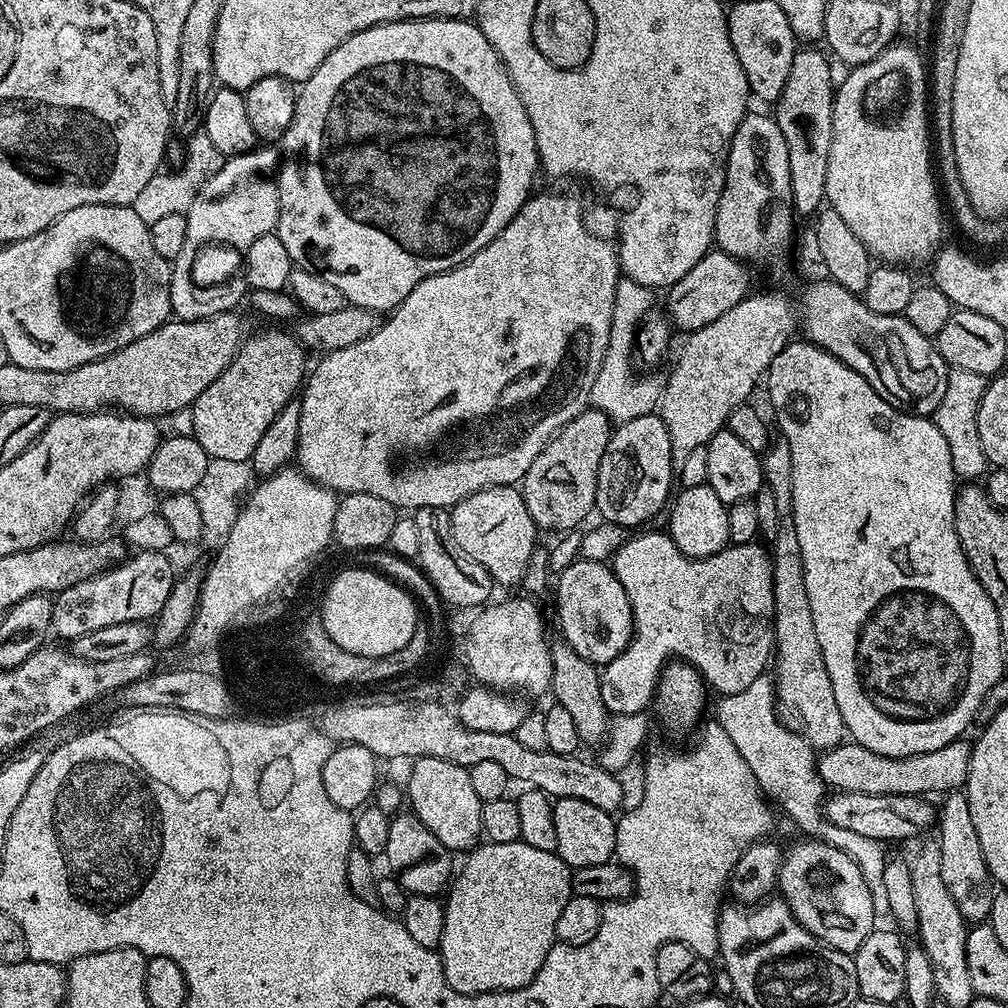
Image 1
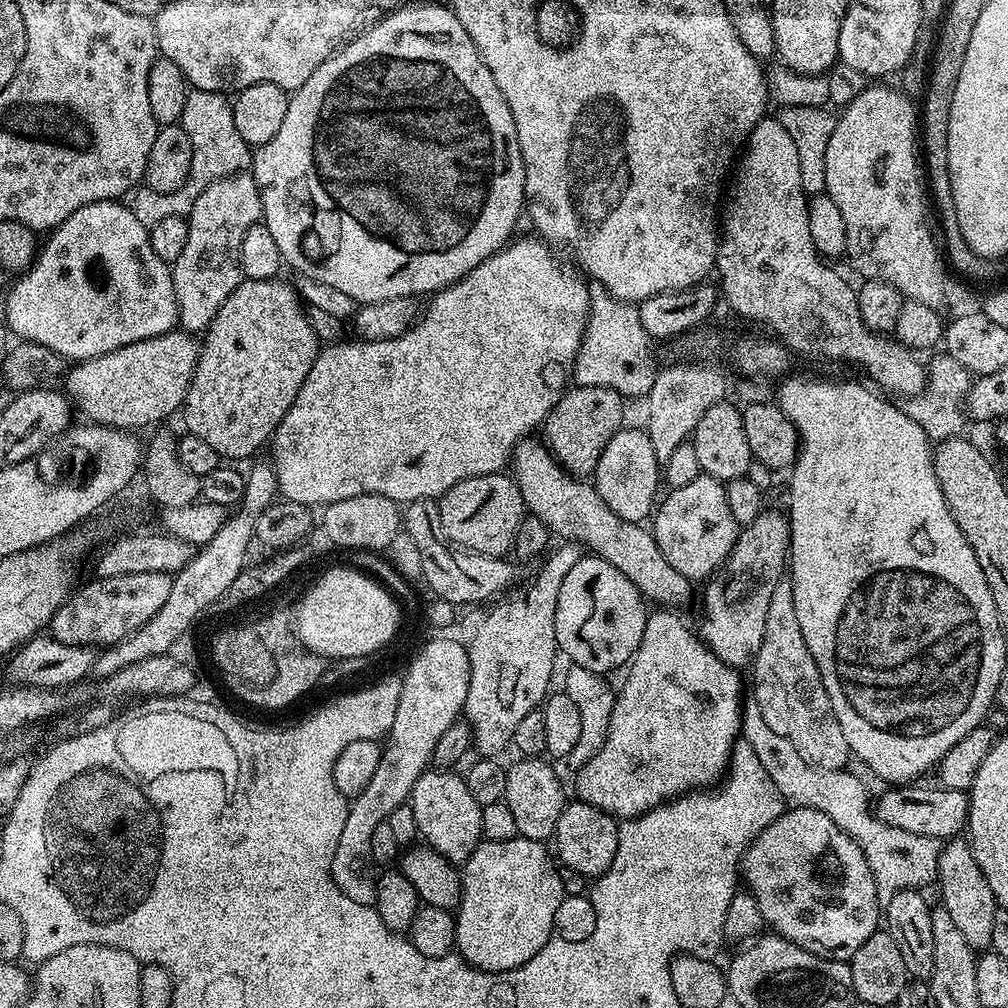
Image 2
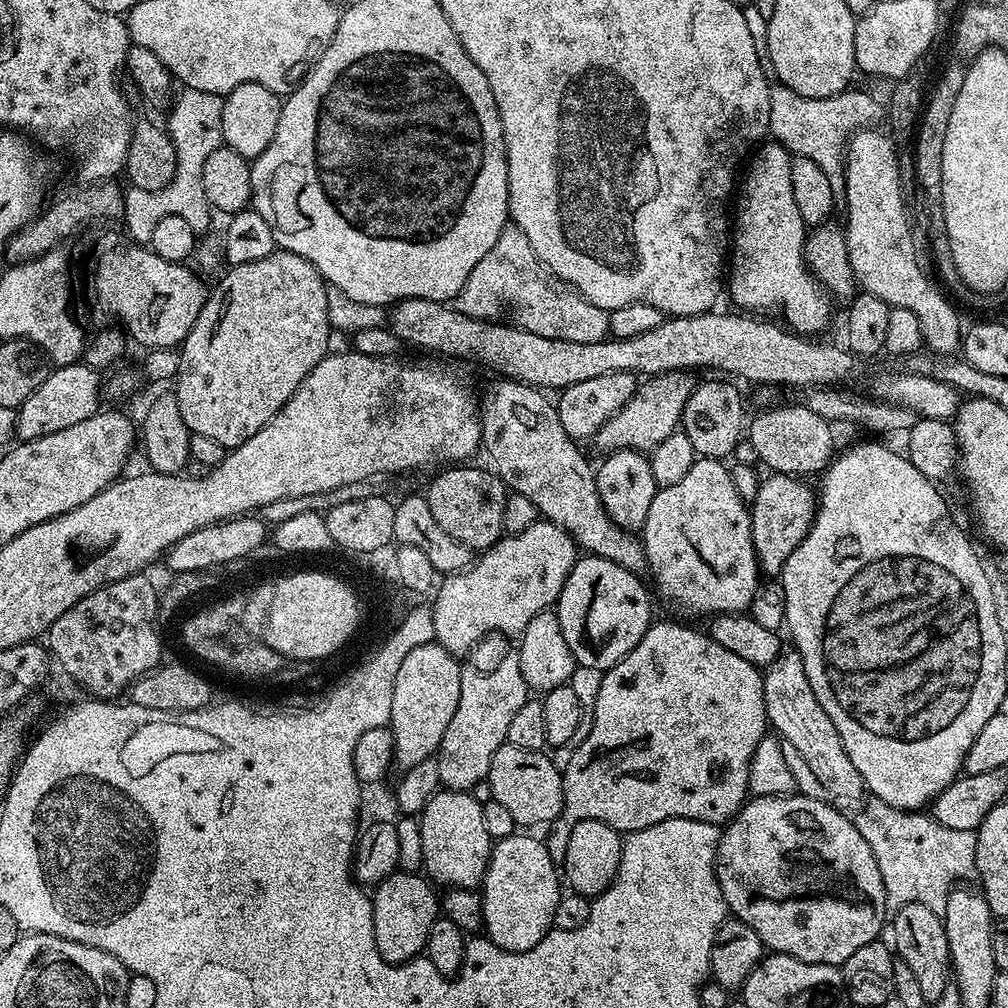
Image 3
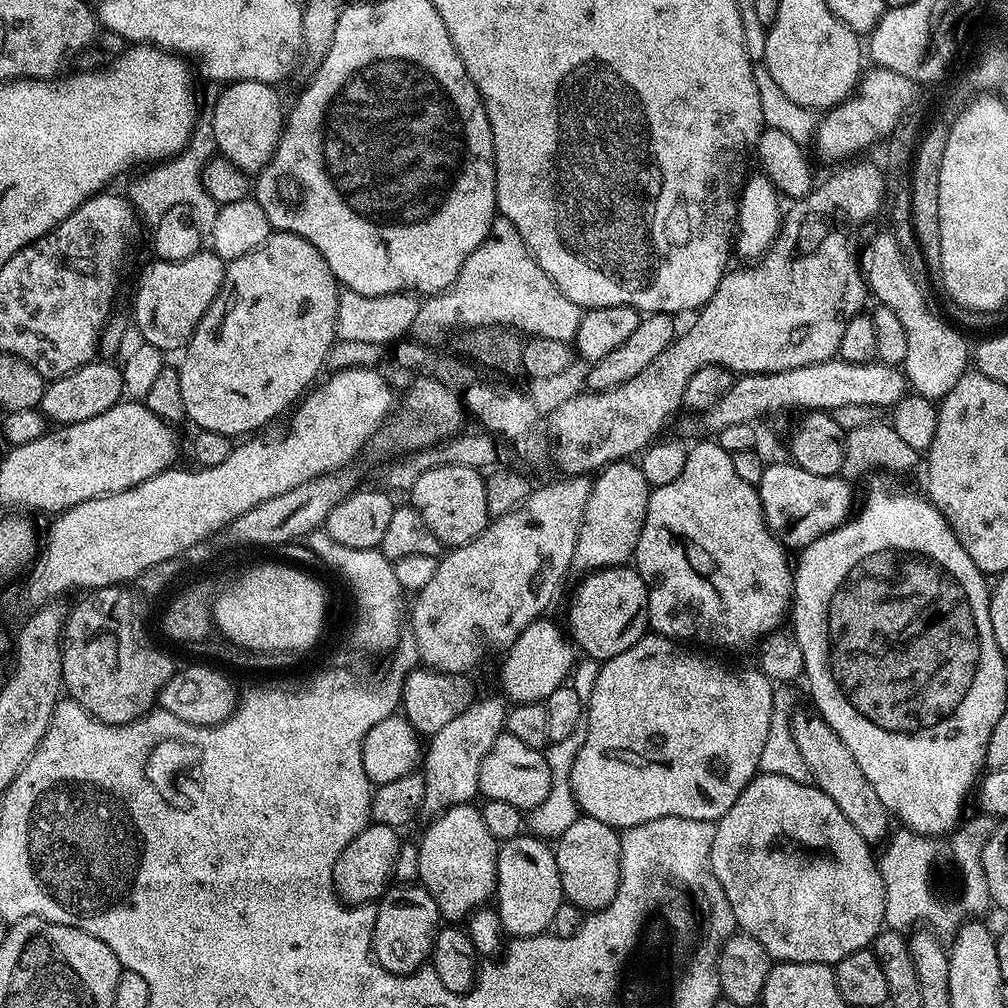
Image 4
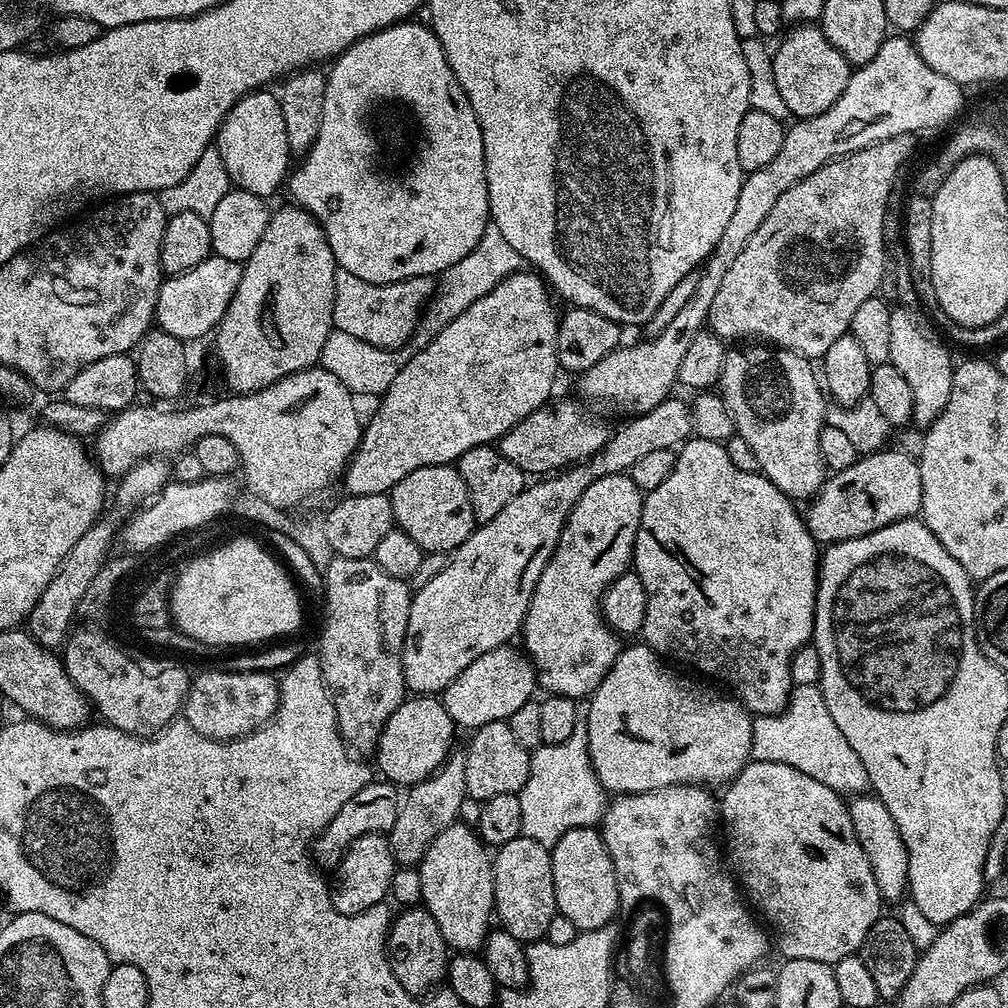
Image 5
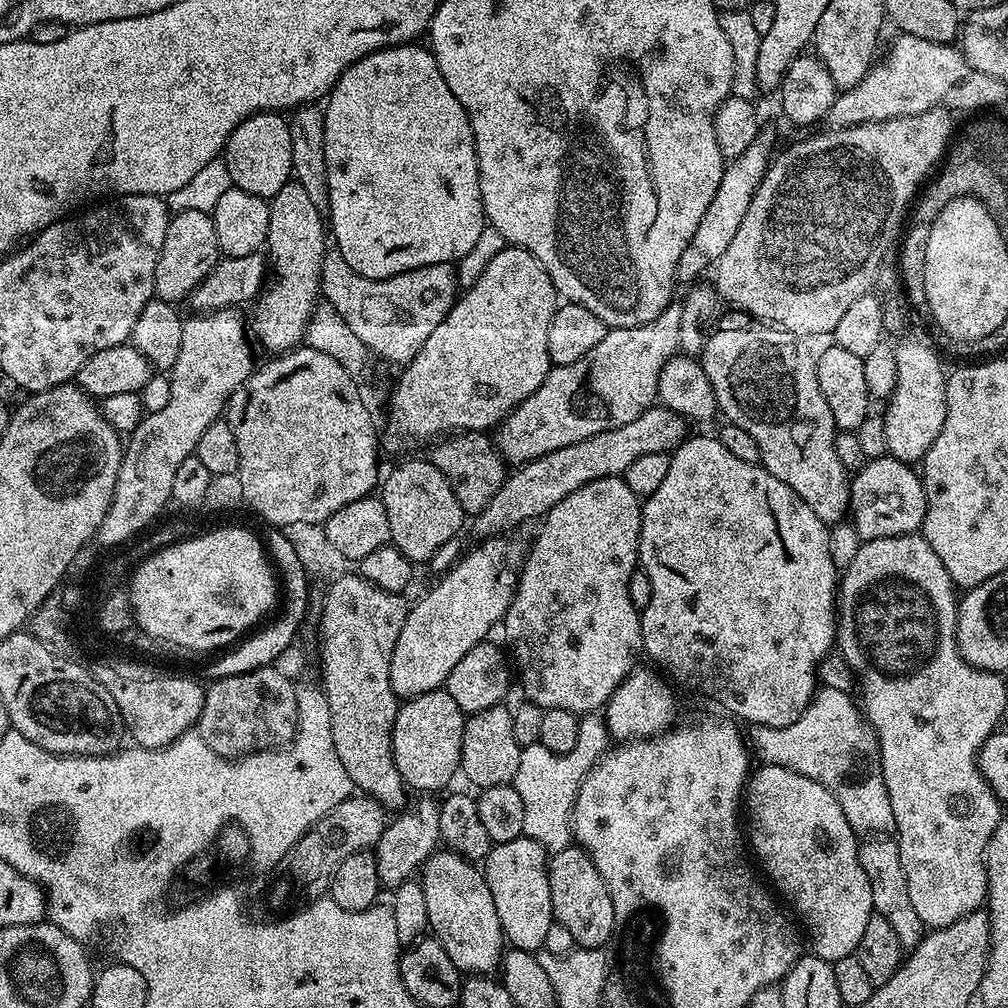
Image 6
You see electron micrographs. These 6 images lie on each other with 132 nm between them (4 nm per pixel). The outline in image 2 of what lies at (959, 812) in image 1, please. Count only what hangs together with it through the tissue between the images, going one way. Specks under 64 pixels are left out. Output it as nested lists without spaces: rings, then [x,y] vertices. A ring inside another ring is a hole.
[[[953,838],[941,847],[936,875],[940,884],[939,903],[950,914],[950,918],[954,918],[966,942],[970,942],[970,946],[977,950],[991,949],[998,905],[994,890],[990,890],[990,882],[986,882],[986,874],[982,874],[978,862],[974,862],[972,845],[967,839]]]

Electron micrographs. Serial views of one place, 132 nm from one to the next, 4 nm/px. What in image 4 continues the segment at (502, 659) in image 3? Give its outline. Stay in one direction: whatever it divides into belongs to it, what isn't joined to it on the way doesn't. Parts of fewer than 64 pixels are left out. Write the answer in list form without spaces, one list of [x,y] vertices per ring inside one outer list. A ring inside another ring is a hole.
[[[482,700],[474,702],[458,718],[453,718],[442,726],[442,730],[431,733],[426,751],[422,756],[422,775],[424,778],[425,813],[439,814],[445,808],[453,808],[459,804],[472,804],[477,799],[478,770],[480,759],[494,746],[496,737],[504,732],[506,706],[498,700]]]

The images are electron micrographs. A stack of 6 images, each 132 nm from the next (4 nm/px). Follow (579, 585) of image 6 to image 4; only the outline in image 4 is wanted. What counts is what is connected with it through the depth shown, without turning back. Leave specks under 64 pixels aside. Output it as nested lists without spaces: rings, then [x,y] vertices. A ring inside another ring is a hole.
[[[617,460],[600,469],[592,481],[584,521],[580,524],[574,546],[572,568],[575,571],[587,574],[601,568],[619,568],[635,557],[638,538],[646,522],[649,491],[646,478],[642,478],[639,463]]]

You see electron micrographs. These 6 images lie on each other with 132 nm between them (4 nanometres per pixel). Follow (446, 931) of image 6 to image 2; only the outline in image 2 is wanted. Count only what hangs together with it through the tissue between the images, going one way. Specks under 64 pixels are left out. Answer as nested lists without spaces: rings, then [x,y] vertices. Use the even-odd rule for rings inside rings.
[[[429,770],[424,772],[414,790],[410,803],[414,810],[414,822],[418,822],[418,836],[429,848],[451,860],[453,864],[463,865],[472,851],[480,845],[484,835],[482,830],[482,807],[470,794],[465,777],[452,770]]]

